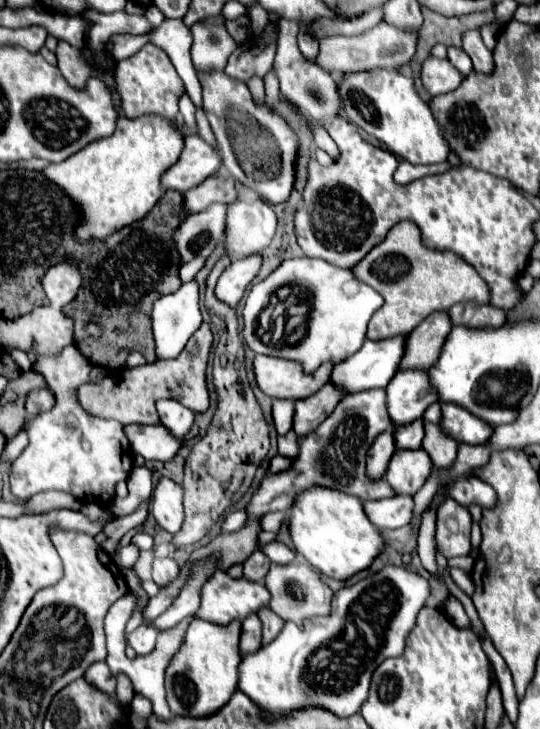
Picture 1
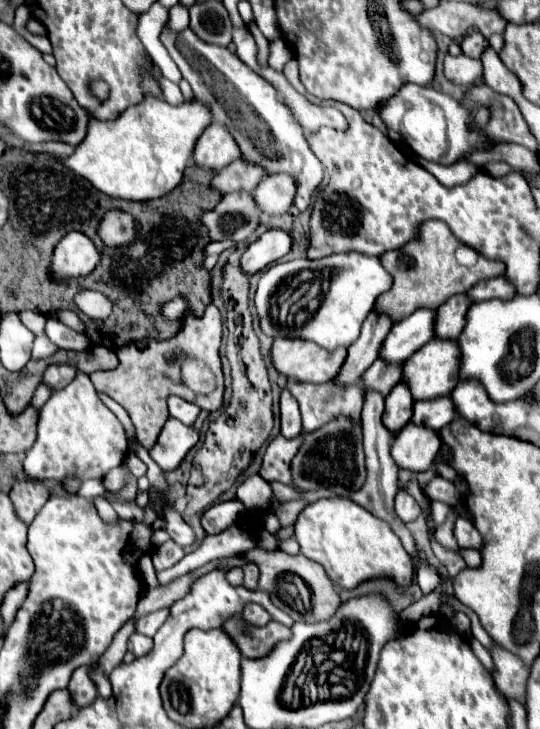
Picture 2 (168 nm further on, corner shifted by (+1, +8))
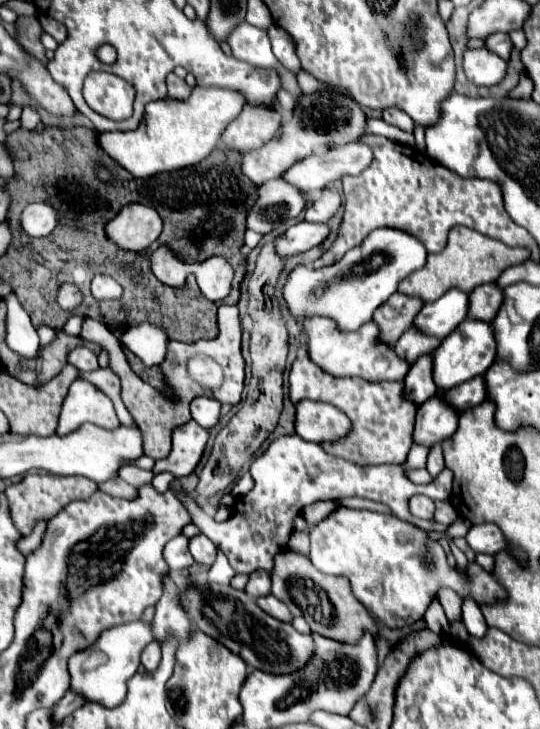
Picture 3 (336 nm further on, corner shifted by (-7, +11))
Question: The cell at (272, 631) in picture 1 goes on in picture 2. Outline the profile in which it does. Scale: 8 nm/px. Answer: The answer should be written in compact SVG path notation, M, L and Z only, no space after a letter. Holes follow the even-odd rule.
M274 620L264 628L256 628L256 632L242 632L242 634L244 640L232 640L232 642L238 646L244 658L264 658L272 652L272 648L278 642L292 638L292 630Z

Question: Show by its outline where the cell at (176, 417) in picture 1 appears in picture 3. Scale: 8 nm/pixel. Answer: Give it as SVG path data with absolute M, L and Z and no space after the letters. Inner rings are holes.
M196 397L190 403L190 413L192 413L192 419L196 419L198 425L202 425L204 429L210 429L210 427L214 427L218 423L220 403L216 399Z

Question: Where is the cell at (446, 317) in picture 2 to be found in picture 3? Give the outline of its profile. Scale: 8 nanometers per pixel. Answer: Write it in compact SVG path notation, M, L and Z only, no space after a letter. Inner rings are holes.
M494 283L480 285L468 293L468 317L478 321L492 321L502 303L502 289Z

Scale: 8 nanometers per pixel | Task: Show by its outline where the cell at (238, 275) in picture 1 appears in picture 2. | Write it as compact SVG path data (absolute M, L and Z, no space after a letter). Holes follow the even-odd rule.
M272 228L248 246L248 250L240 258L240 264L244 266L244 272L256 274L264 270L266 266L274 264L276 260L280 260L282 256L286 256L290 248L292 248L290 232Z

